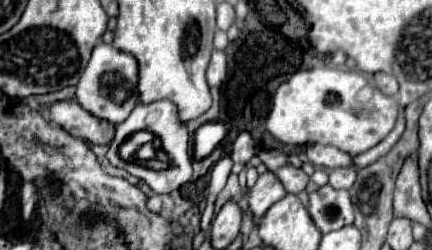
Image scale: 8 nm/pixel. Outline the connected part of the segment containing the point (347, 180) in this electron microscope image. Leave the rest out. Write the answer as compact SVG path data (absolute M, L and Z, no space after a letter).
M340 167L330 171L330 185L334 189L350 189L354 185L356 171L352 167Z

